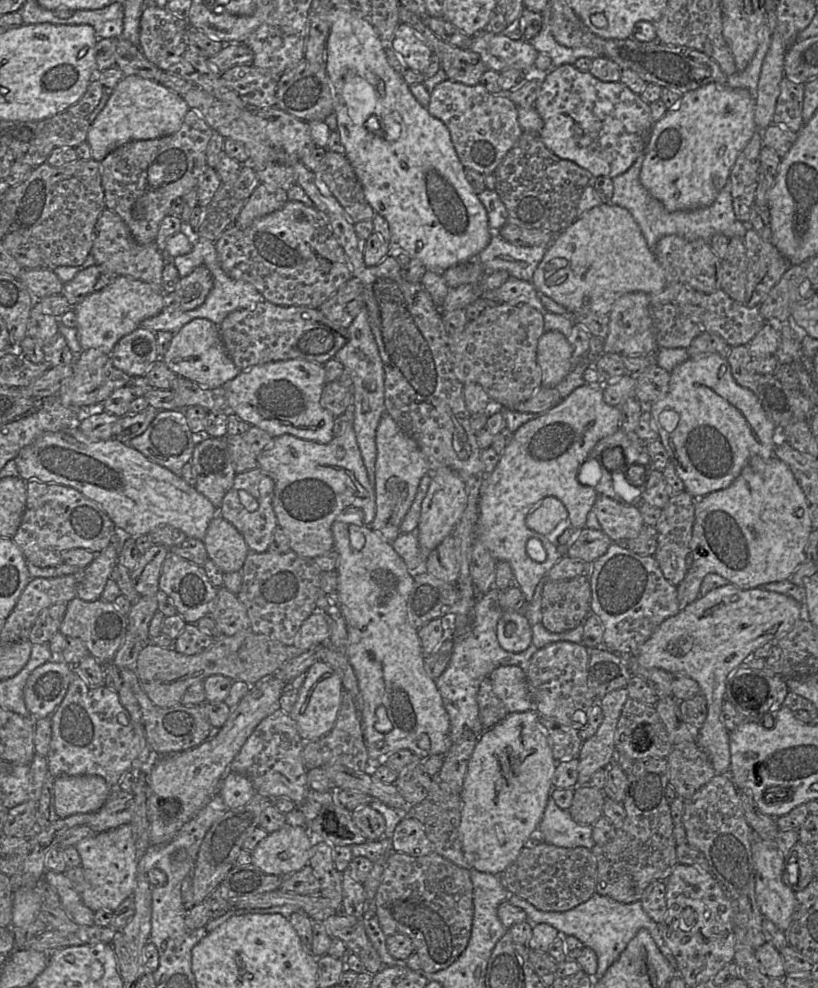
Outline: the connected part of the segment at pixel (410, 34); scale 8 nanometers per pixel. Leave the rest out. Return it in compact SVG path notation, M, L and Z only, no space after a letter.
M399 23L389 46L407 69L424 74L429 67L433 52L409 25Z

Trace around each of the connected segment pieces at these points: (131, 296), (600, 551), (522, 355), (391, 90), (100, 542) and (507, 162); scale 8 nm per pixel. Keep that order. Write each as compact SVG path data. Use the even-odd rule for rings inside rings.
M117 276L106 287L87 296L75 307L79 343L83 350L95 349L110 354L116 343L150 317L159 314L168 298L150 284L129 276Z
M584 527L575 536L565 556L591 565L597 558L605 554L612 543L612 540L602 530Z
M527 304L488 306L477 319L468 321L463 331L449 336L454 373L462 384L479 384L493 405L516 411L518 404L542 386L537 348L544 332L543 316Z
M333 8L329 12L329 24L330 32L326 42L324 68L331 82L333 108L338 125L337 131L340 135L341 143L345 147L345 156L362 185L366 201L371 205L376 214L385 218L389 225L392 251L397 251L397 253L406 252L411 259L420 260L426 270L435 273L443 273L452 266L473 261L475 256L489 244L492 231L489 228L487 211L466 178L465 167L461 163L452 143L449 129L440 119L432 116L427 108L417 101L410 92L409 85L404 81L403 77L389 65L385 52L386 48L383 47L375 28L368 18L360 18L346 10ZM372 115L375 115L380 123L380 129L376 132L369 131L365 126L366 121Z
M26 481L25 510L17 532L12 537L28 562L45 568L63 563L63 551L83 548L98 554L113 542L116 527L101 507L72 487Z
M524 132L498 165L494 175L495 190L508 212L507 223L553 233L561 233L575 222L581 195L587 186L593 187L595 179L589 171L555 155L539 135Z

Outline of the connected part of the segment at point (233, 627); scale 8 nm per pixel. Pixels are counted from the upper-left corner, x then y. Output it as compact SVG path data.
M224 587L217 589L208 616L212 617L224 636L233 636L240 631L250 629L250 620L245 607L235 594Z

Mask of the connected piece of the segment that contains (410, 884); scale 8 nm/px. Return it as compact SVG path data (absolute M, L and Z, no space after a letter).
M392 852L374 906L385 936L405 934L411 939L424 972L446 969L465 950L471 935L474 906L470 872L437 853L415 857Z

